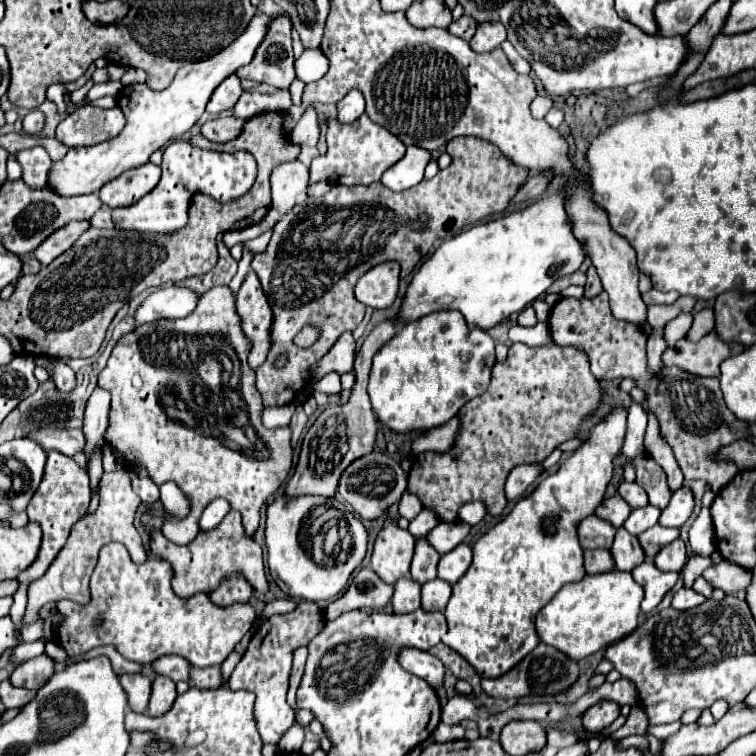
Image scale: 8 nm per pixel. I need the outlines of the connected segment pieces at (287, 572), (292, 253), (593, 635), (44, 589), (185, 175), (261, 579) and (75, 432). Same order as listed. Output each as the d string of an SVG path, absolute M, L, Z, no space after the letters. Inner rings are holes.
M280 495L276 497L268 509L266 509L266 547L268 547L268 567L272 579L280 585L280 589L290 595L292 599L306 599L306 601L332 601L336 599L336 595L344 589L344 585L348 583L350 573L362 563L367 552L368 532L362 522L354 517L354 513L348 511L348 531L352 535L352 551L346 559L346 563L342 565L332 565L332 567L324 567L312 561L312 557L308 557L298 541L298 531L300 525L304 521L304 517L318 505L322 505L324 499L322 497L314 497L314 495L300 495L300 497L286 497Z
M454 137L446 151L452 155L452 165L444 171L438 171L436 177L418 183L406 191L388 191L382 183L372 185L332 185L332 189L322 197L308 197L304 203L298 203L276 223L272 231L272 239L264 253L254 255L252 269L256 271L262 289L268 297L268 303L274 311L272 325L272 351L264 365L256 369L256 387L262 393L264 405L286 405L290 403L304 387L310 383L308 367L322 359L334 341L344 331L352 331L364 317L364 305L354 297L356 281L384 261L398 261L402 267L402 277L406 277L416 263L432 249L438 239L454 237L462 233L466 227L496 217L508 207L508 201L528 179L528 169L514 165L508 161L500 149L478 137ZM306 325L316 327L320 337L314 347L296 347L292 337L300 333ZM278 355L286 355L288 363L284 367L276 367Z
M614 569L610 573L586 575L582 581L564 585L536 615L536 633L542 643L556 647L564 655L570 655L570 659L584 659L636 629L642 597L642 587L630 573Z
M122 471L122 473L104 473L98 509L94 513L86 513L82 519L78 519L74 523L74 527L70 531L70 537L68 537L66 545L62 547L62 551L56 555L54 563L48 567L48 571L40 579L36 579L28 585L26 623L30 623L30 619L42 619L40 609L46 603L52 603L52 601L56 603L58 599L70 599L70 601L80 603L80 605L90 603L90 589L88 589L90 575L96 567L98 551L106 543L120 541L128 547L134 563L144 563L146 561L142 537L140 537L138 529L134 527L134 515L136 515L138 505L140 505L140 499L130 489L130 479L128 479L126 471Z
M176 139L164 149L162 159L162 179L160 183L144 195L132 207L120 207L112 211L112 221L116 229L126 231L144 231L144 233L174 233L186 227L188 223L188 209L190 199L196 193L210 195L216 201L234 201L246 195L254 185L256 163L248 151L234 151L234 153L216 153L204 151L194 147L190 141Z
M230 511L218 527L210 531L200 531L196 539L190 541L188 545L176 545L168 541L160 529L154 529L150 533L150 549L156 557L172 565L172 571L174 571L172 589L182 599L190 599L196 593L214 591L214 587L218 587L218 583L222 583L230 575L242 575L244 579L248 579L248 583L256 593L268 591L266 571L262 563L262 549L252 537L244 535L238 511Z
M44 427L28 435L30 439L38 441L44 451L56 449L68 457L74 457L76 453L84 453L86 447L86 437L82 429L54 429L54 427Z

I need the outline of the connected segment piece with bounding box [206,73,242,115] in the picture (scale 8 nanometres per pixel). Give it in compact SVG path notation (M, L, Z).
M230 75L230 79L224 79L216 89L214 89L214 95L210 97L208 105L206 105L206 111L208 113L222 113L222 111L228 111L236 105L236 101L240 99L242 95L242 87L240 87L240 79L238 75Z

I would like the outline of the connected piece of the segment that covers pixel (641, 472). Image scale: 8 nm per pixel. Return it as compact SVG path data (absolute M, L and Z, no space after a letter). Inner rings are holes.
M624 453L616 455L614 467L624 467L626 463L634 465L636 481L638 481L638 485L642 483L644 491L648 493L650 505L664 509L670 503L672 491L666 483L666 473L662 471L662 467L658 467L658 463L654 463L654 459L650 459L650 455L646 455L646 453L640 453L636 457L626 457Z

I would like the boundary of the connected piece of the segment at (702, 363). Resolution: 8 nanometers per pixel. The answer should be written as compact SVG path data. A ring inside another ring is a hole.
M708 333L698 343L680 339L664 351L662 361L666 367L676 365L698 377L720 377L720 363L742 351L744 347L740 343L724 343L714 333Z

